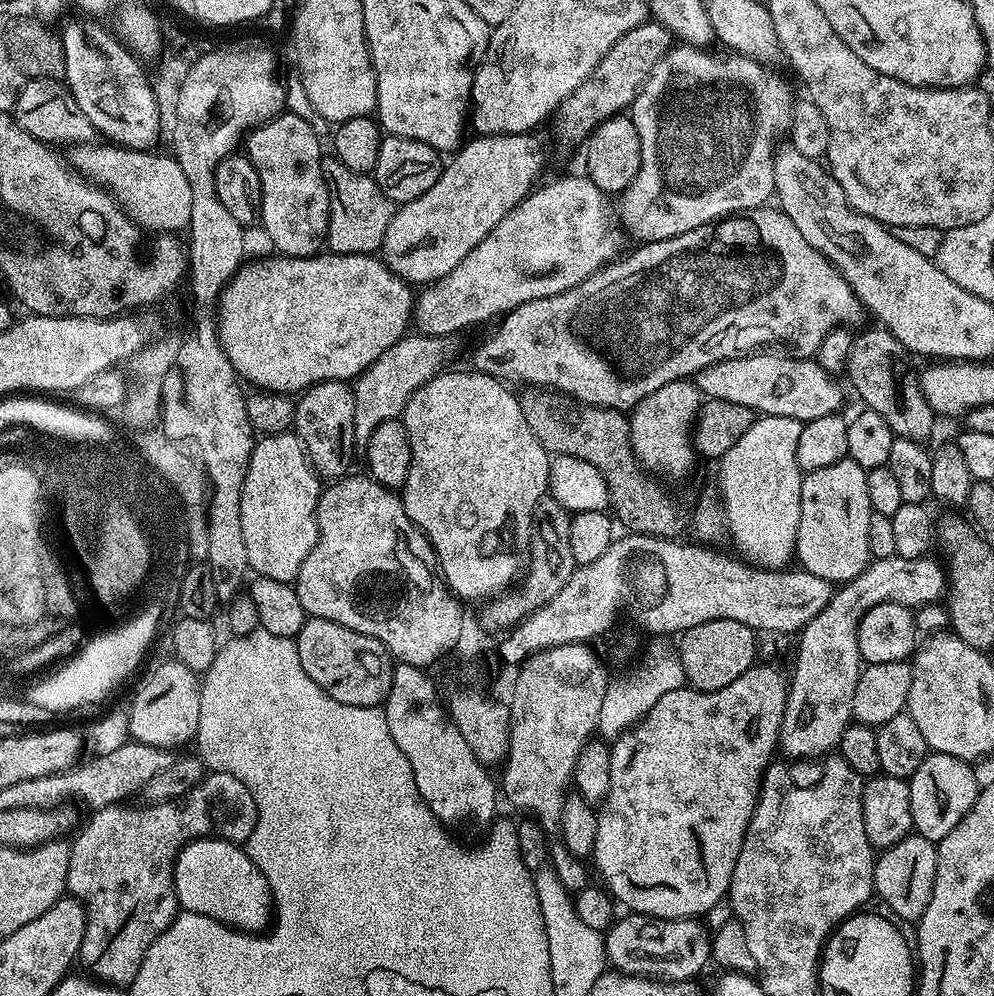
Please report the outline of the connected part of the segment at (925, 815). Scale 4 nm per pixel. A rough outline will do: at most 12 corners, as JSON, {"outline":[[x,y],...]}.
{"outline":[[932,752],[908,780],[915,835],[938,842],[974,806],[973,765]]}

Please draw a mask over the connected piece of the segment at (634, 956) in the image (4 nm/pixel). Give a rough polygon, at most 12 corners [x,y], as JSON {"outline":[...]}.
{"outline":[[624,914],[606,933],[625,976],[691,980],[710,964],[699,919]]}

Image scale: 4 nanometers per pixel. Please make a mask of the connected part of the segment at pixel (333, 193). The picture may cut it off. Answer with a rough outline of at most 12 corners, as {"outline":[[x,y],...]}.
{"outline":[[335,158],[328,184],[329,253],[371,256],[394,211],[371,175]]}

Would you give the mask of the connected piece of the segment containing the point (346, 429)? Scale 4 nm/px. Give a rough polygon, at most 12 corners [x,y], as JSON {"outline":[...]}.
{"outline":[[312,385],[294,431],[321,477],[343,477],[356,444],[351,387]]}

